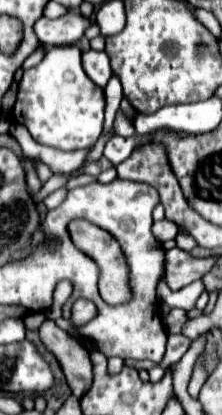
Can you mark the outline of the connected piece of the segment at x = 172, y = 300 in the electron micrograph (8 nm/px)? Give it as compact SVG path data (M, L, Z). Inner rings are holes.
M160 281L156 287L156 297L158 297L158 301L166 303L168 307L180 307L184 311L192 311L196 307L196 299L200 297L202 291L204 291L202 281L196 281L180 291L170 291L168 285L164 281Z

